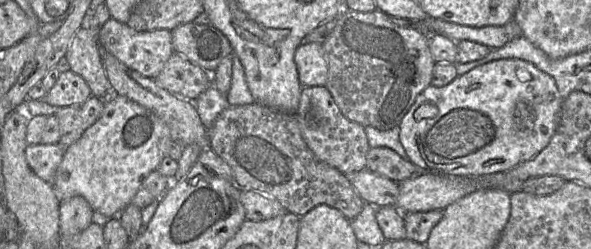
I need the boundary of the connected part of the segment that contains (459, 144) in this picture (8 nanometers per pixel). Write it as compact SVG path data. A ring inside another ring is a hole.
M500 59L476 67L442 87L427 86L399 124L399 140L407 159L422 172L477 178L508 171L538 155L550 142L563 104L555 80L534 64Z

